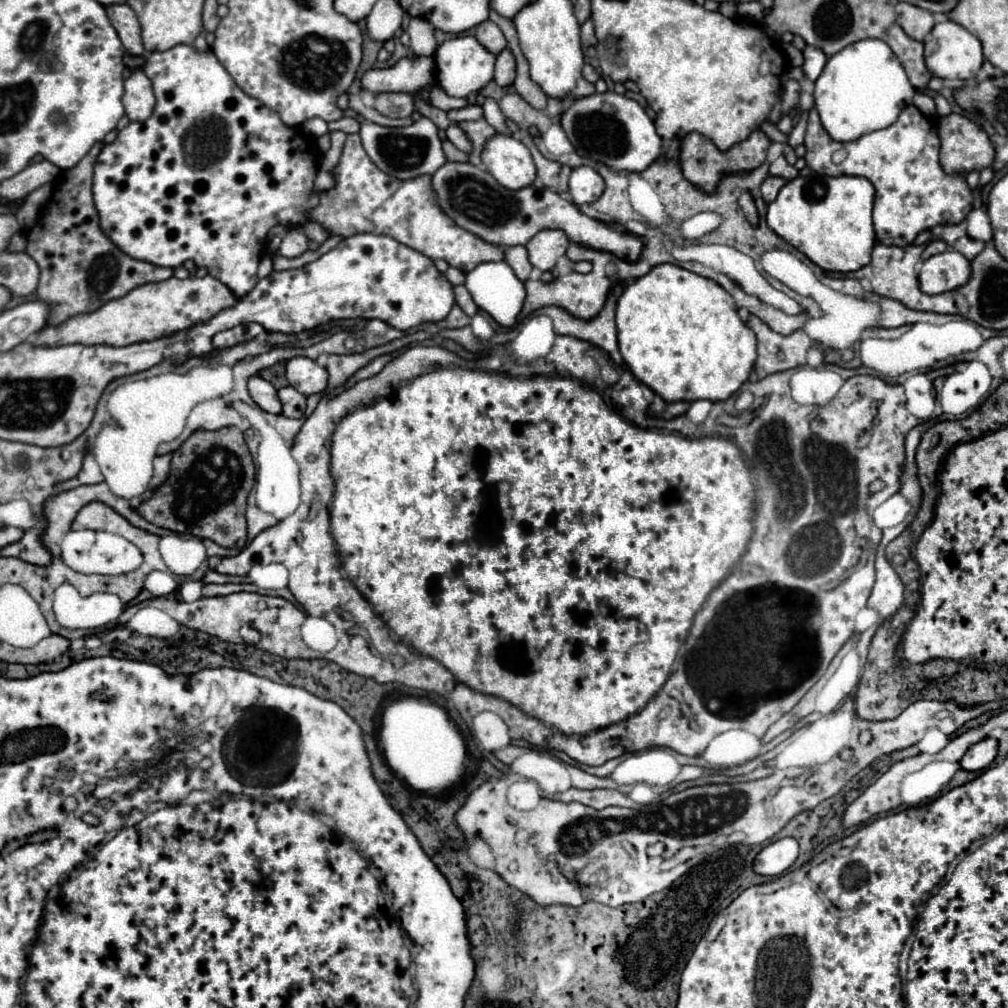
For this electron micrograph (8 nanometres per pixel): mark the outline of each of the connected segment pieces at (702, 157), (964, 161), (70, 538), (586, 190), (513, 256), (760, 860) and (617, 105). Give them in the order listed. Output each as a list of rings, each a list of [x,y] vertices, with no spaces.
[[[754,130],[746,140],[734,144],[726,152],[720,152],[710,138],[702,136],[698,132],[690,132],[682,138],[678,164],[680,164],[686,180],[690,180],[690,184],[694,184],[696,188],[702,188],[702,192],[714,192],[714,188],[718,188],[718,180],[722,180],[722,176],[728,176],[734,172],[750,172],[750,170],[758,168],[766,160],[766,150],[770,144],[772,144],[770,138],[762,130]]]
[[[950,114],[946,118],[940,118],[938,136],[942,140],[942,144],[940,144],[940,164],[942,164],[944,172],[962,174],[962,170],[972,172],[972,170],[984,170],[984,168],[992,166],[994,146],[990,142],[988,134],[980,126],[970,122],[968,118],[964,118],[960,114]]]
[[[68,530],[60,544],[62,562],[72,566],[72,570],[80,570],[86,574],[126,574],[136,570],[142,564],[140,550],[122,536],[110,532],[94,532],[94,530]]]
[[[578,166],[572,168],[570,174],[570,196],[574,204],[590,204],[596,202],[604,192],[604,180],[602,176],[590,168],[590,166]]]
[[[514,246],[514,248],[506,248],[504,250],[504,262],[514,270],[514,274],[526,282],[532,270],[532,264],[528,260],[528,252],[526,246]]]
[[[780,838],[760,850],[754,860],[754,872],[762,876],[778,876],[786,872],[798,858],[798,842],[794,838]]]
[[[616,92],[590,94],[572,100],[560,118],[562,130],[574,146],[574,152],[620,172],[642,172],[662,156],[662,138],[656,134],[654,122],[644,108]]]

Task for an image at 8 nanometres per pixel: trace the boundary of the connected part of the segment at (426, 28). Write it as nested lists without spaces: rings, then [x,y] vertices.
[[[412,18],[408,26],[410,46],[416,56],[432,56],[438,48],[434,38],[434,26],[424,18]]]

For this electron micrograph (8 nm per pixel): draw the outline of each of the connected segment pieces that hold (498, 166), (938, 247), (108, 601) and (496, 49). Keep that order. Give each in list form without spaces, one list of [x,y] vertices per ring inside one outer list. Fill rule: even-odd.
[[[494,134],[490,140],[486,140],[482,164],[504,188],[510,190],[530,186],[536,178],[530,150],[510,134]]]
[[[930,240],[930,242],[926,244],[926,248],[924,248],[922,258],[926,260],[926,258],[930,258],[930,256],[934,256],[934,254],[944,252],[944,250],[948,250],[948,244],[946,244],[944,240]]]
[[[64,582],[54,592],[54,614],[64,628],[100,628],[122,614],[122,600],[108,592],[96,592],[82,598],[78,590]]]
[[[490,20],[482,22],[482,24],[476,28],[476,38],[478,38],[478,42],[480,42],[486,50],[490,50],[492,54],[500,54],[500,52],[506,48],[506,38],[504,38],[502,30],[500,30],[494,22],[490,22]]]

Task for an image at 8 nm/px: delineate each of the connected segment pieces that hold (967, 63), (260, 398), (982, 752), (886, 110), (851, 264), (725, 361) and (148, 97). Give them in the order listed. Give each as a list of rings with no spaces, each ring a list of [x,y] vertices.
[[[944,20],[932,28],[930,36],[932,36],[930,42],[928,42],[928,38],[924,40],[924,46],[926,46],[924,56],[926,56],[926,68],[930,68],[932,76],[968,80],[978,74],[978,70],[984,62],[984,54],[982,54],[982,44],[974,34],[970,34],[966,28],[962,28],[960,24],[956,24],[952,20]]]
[[[252,376],[248,380],[248,392],[252,396],[252,400],[266,412],[272,412],[272,414],[280,414],[282,412],[282,404],[278,400],[278,394],[276,394],[276,388],[266,382],[264,378],[260,376]]]
[[[984,738],[966,750],[966,754],[960,760],[960,766],[964,770],[978,772],[978,770],[984,770],[986,766],[990,766],[992,760],[996,758],[996,754],[998,754],[998,740],[996,738]]]
[[[868,38],[850,44],[850,48],[842,48],[838,56],[828,58],[816,80],[814,102],[826,132],[838,142],[852,142],[862,134],[892,126],[902,106],[906,108],[912,104],[914,92],[916,90],[908,82],[908,76],[890,46],[882,40]]]
[[[798,176],[794,180],[788,180],[778,192],[776,200],[768,204],[768,226],[788,244],[804,252],[822,270],[852,272],[870,262],[870,254],[876,244],[876,232],[872,224],[872,202],[874,186],[862,176]]]
[[[658,264],[646,276],[630,282],[616,304],[616,326],[626,366],[666,402],[726,400],[748,380],[756,362],[756,334],[740,320],[732,296],[714,280],[702,278],[678,264]]]
[[[134,70],[130,78],[124,82],[124,96],[122,104],[130,120],[146,120],[154,110],[154,92],[148,76],[142,70]]]

